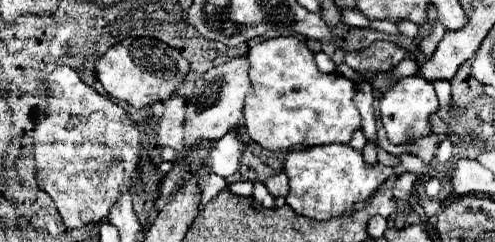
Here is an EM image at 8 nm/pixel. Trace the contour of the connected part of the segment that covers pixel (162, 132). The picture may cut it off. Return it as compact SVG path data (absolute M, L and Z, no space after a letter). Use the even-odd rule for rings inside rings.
M173 95L171 99L163 101L165 105L165 113L159 121L157 127L157 143L163 147L173 147L175 151L183 151L185 149L185 109L187 109L187 101L183 97Z

